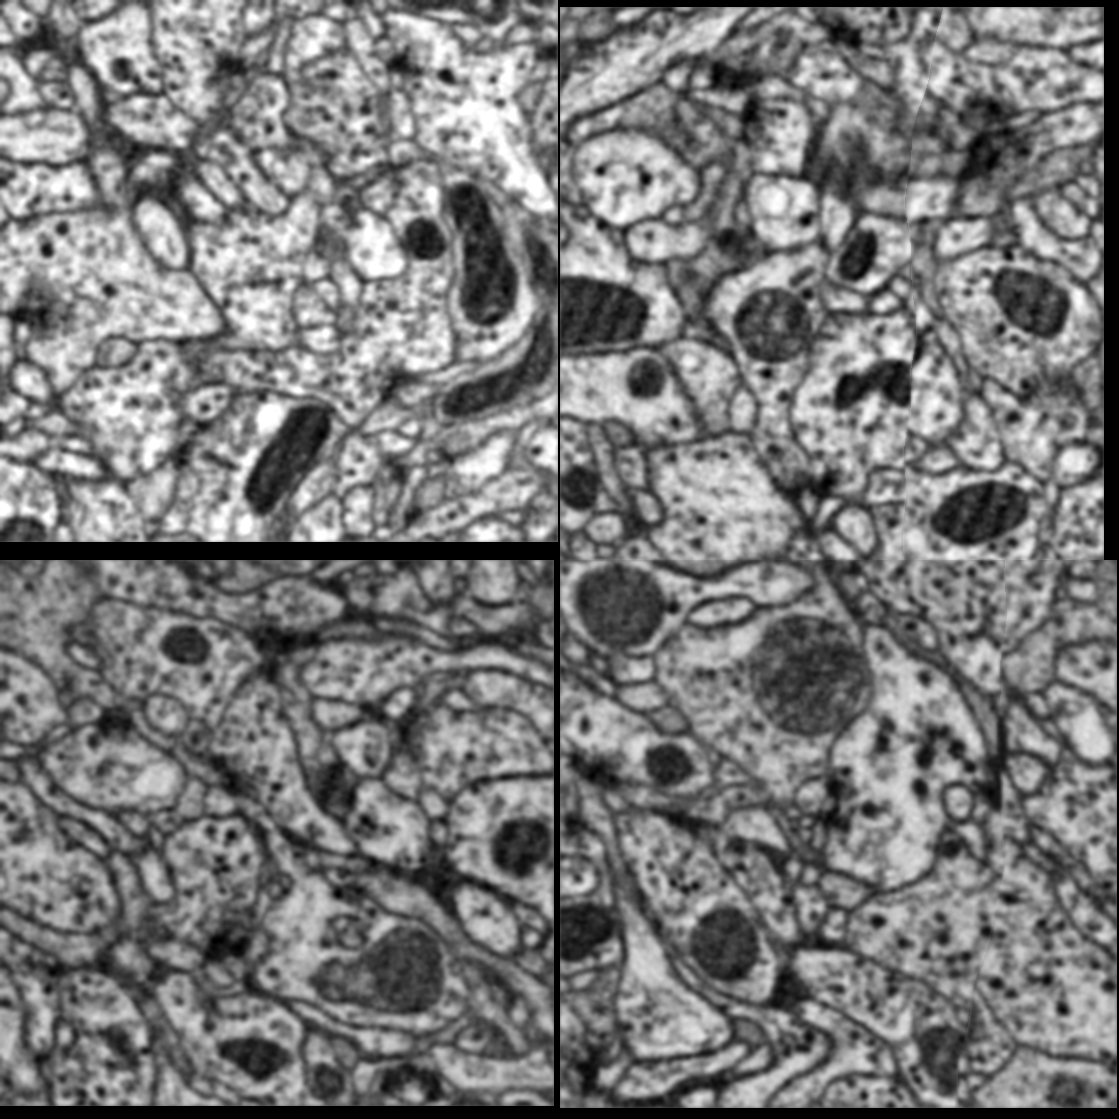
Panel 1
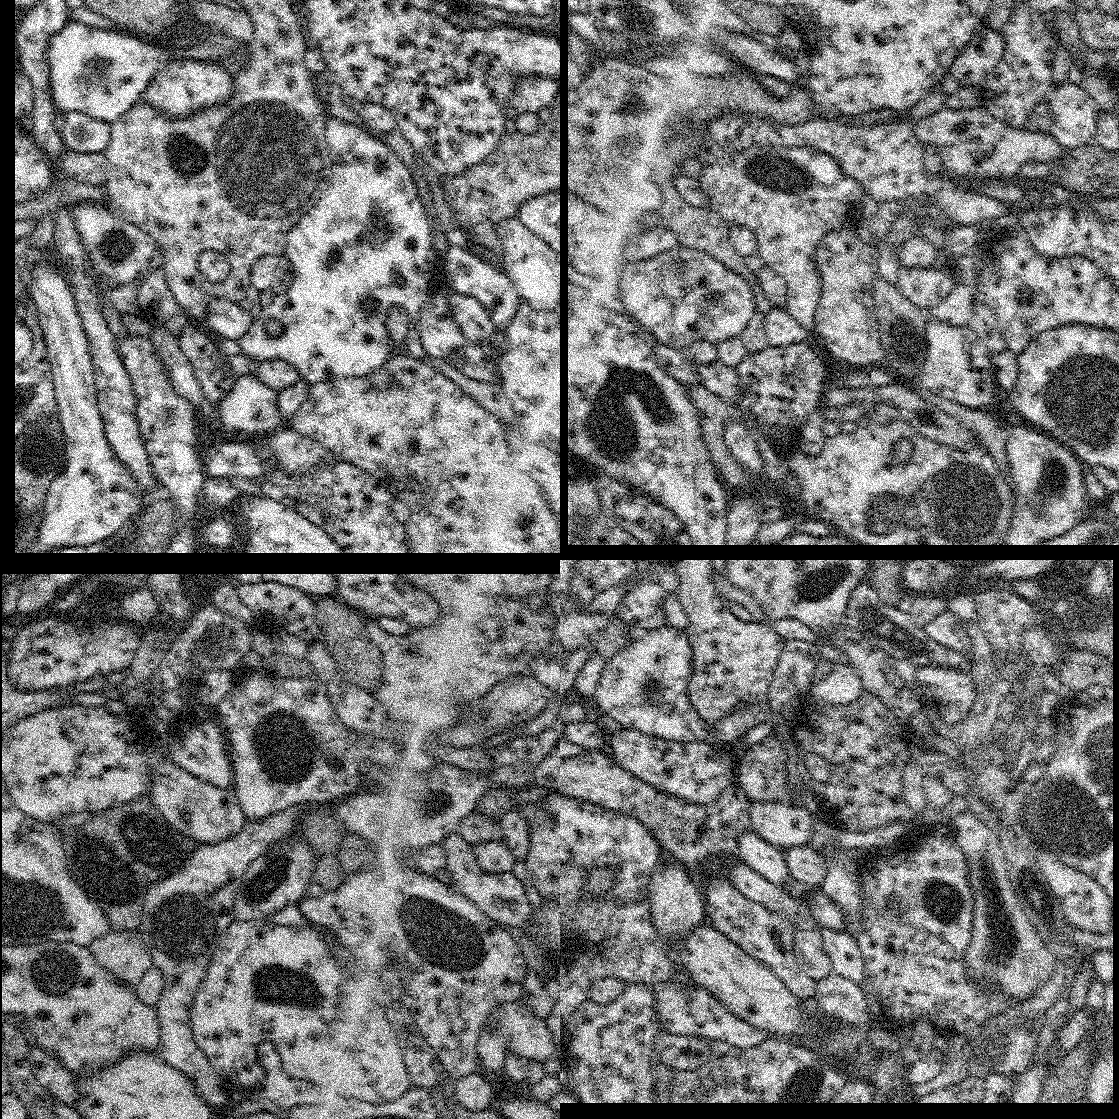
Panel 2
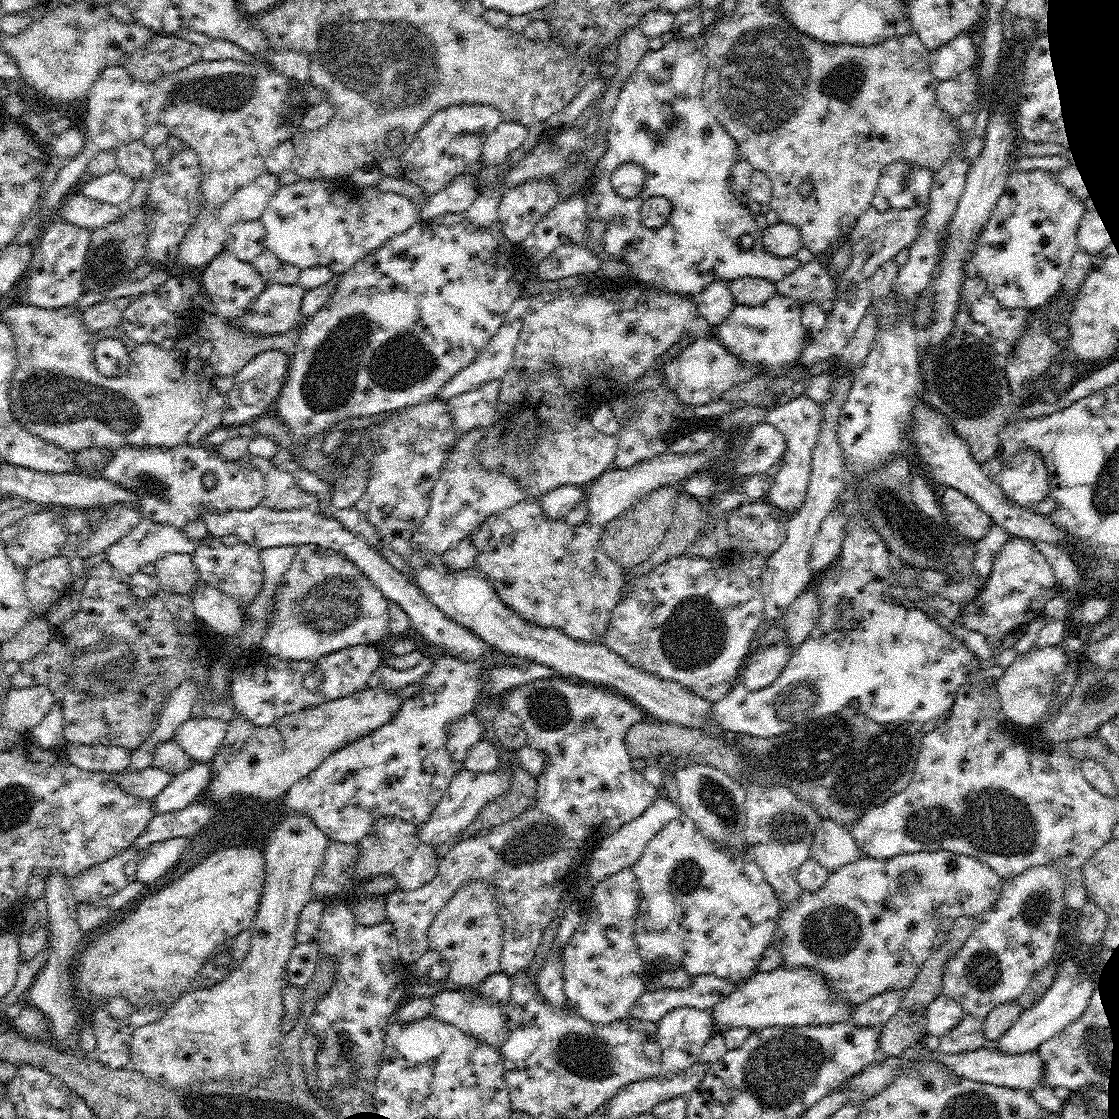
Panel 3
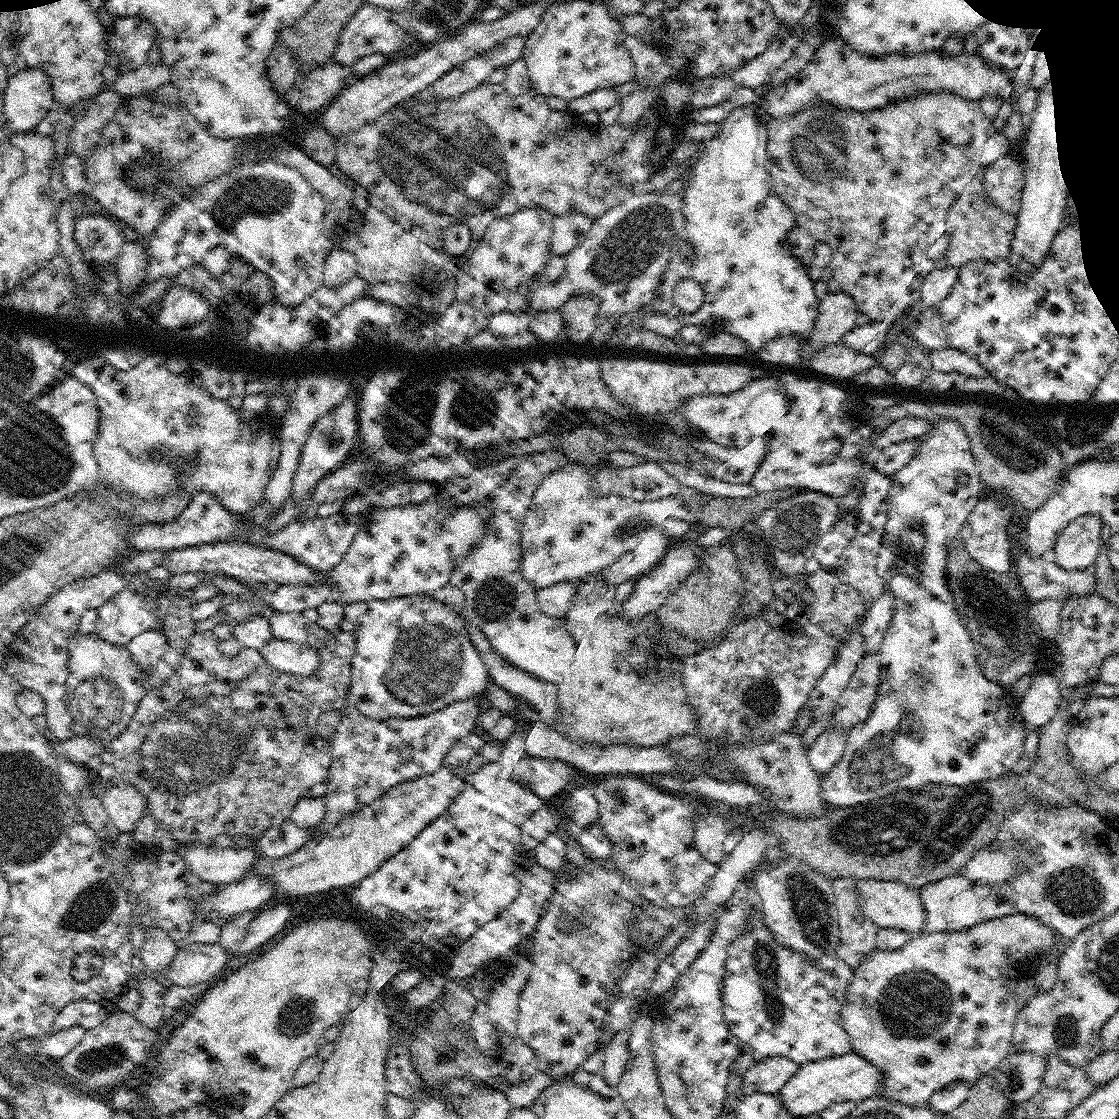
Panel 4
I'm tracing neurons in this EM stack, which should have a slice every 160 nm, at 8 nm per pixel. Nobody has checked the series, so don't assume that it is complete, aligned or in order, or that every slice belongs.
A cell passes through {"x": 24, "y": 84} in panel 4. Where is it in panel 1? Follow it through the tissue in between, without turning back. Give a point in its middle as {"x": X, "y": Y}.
{"x": 493, "y": 577}

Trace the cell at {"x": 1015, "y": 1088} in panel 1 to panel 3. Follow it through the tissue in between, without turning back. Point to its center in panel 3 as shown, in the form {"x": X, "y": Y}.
{"x": 557, "y": 575}

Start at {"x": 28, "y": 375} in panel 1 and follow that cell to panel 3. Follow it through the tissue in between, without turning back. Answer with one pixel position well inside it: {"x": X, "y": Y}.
{"x": 467, "y": 932}

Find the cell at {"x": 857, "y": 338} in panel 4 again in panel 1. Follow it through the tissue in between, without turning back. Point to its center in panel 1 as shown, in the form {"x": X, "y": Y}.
{"x": 889, "y": 768}

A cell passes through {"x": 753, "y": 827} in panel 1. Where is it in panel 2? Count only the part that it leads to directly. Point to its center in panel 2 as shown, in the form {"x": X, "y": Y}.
{"x": 231, "y": 321}

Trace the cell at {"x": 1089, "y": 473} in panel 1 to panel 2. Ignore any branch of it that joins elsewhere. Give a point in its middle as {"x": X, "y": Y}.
{"x": 473, "y": 1093}

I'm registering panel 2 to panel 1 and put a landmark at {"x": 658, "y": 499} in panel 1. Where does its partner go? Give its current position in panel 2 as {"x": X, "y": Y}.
{"x": 60, "y": 1092}

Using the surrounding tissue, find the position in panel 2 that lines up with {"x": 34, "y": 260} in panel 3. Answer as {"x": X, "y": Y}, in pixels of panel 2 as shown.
{"x": 983, "y": 361}

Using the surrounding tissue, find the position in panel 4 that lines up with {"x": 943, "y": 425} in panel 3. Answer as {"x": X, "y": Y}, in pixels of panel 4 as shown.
{"x": 998, "y": 479}

